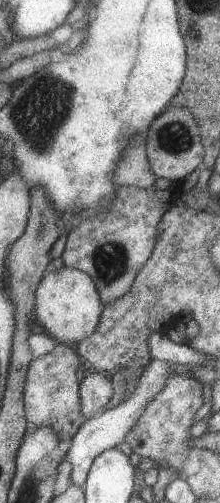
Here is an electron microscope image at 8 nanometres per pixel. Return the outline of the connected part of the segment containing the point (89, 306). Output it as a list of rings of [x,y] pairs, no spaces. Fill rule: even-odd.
[[[65,266],[63,269],[48,273],[42,280],[36,296],[35,319],[45,328],[44,333],[54,339],[57,344],[66,343],[76,347],[82,340],[90,338],[98,330],[105,308],[106,304],[100,296],[100,290],[94,278],[82,270]]]

